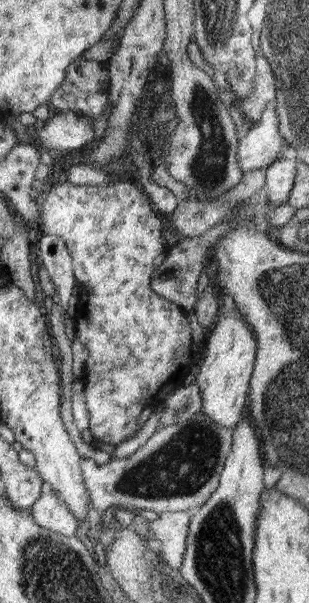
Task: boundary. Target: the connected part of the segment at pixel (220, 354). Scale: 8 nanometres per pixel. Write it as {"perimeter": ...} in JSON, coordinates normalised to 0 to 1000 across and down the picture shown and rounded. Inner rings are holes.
{"perimeter":[[[728,507],[722,524],[702,529],[696,546],[670,564],[657,602],[631,619],[631,638],[644,638],[657,675],[647,683],[670,687],[702,705],[731,706],[757,716],[777,692],[799,683],[799,653],[819,620],[832,562],[806,536],[786,529],[770,509]]]}

